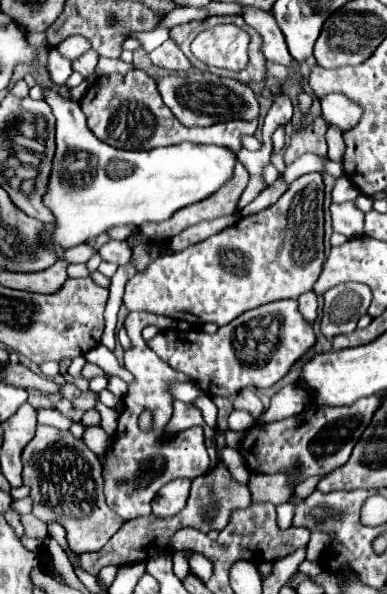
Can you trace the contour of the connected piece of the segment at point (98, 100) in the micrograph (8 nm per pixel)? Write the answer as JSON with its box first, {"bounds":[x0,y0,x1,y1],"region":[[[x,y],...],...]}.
{"bounds":[81,69,258,153],"region":[[[133,69],[127,75],[107,75],[99,77],[85,97],[81,99],[81,109],[87,117],[87,125],[101,141],[107,145],[115,145],[121,149],[155,149],[163,145],[179,145],[179,143],[201,143],[201,145],[221,145],[229,147],[235,153],[243,148],[241,137],[254,135],[258,127],[258,119],[253,121],[225,121],[211,127],[183,127],[157,91],[157,83],[141,69]]]}

